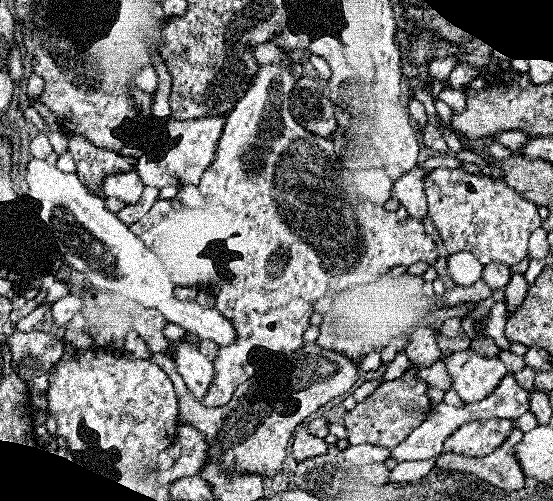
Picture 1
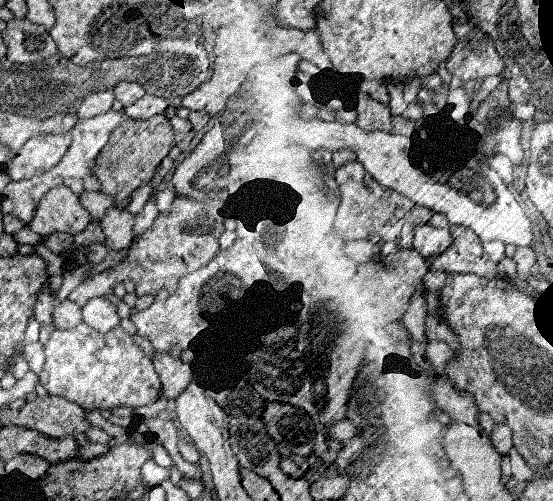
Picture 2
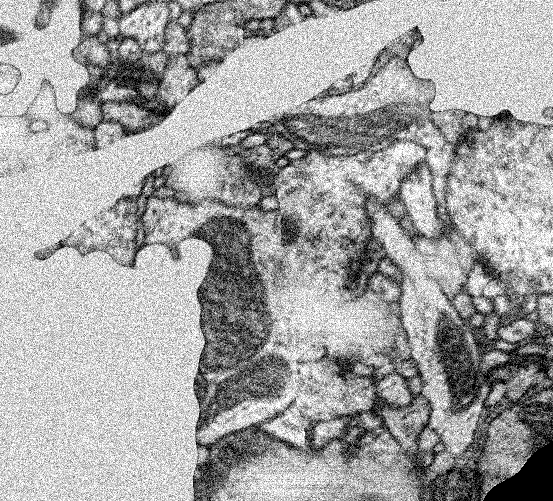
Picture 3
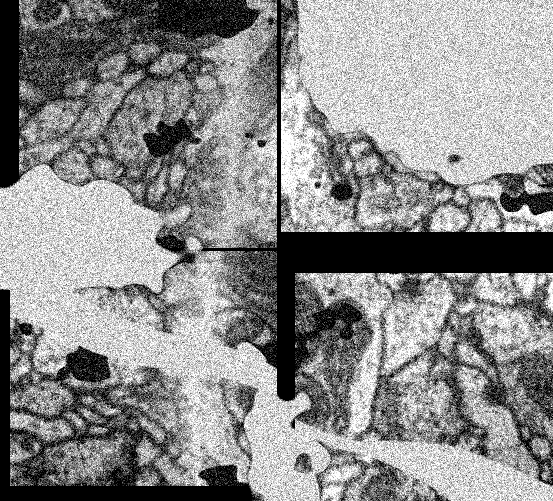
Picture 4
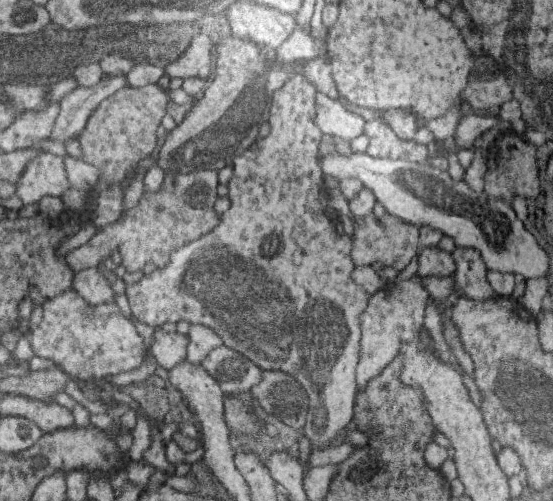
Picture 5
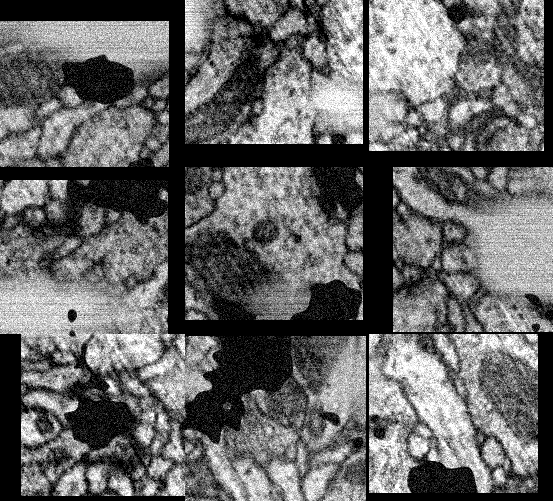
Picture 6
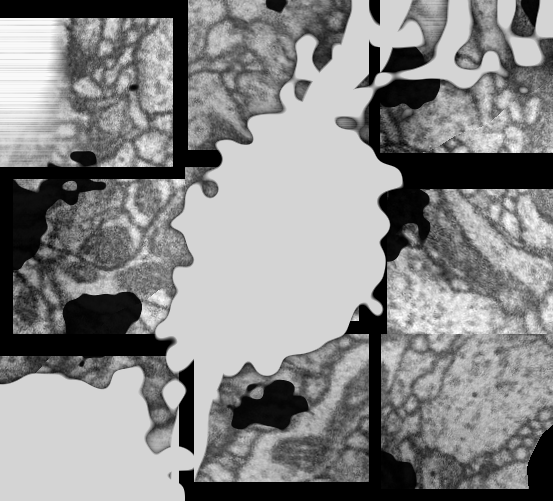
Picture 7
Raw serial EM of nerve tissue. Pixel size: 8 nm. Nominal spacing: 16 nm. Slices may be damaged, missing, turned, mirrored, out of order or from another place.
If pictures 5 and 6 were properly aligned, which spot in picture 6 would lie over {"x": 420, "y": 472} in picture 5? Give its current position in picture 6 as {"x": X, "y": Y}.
{"x": 404, "y": 464}

